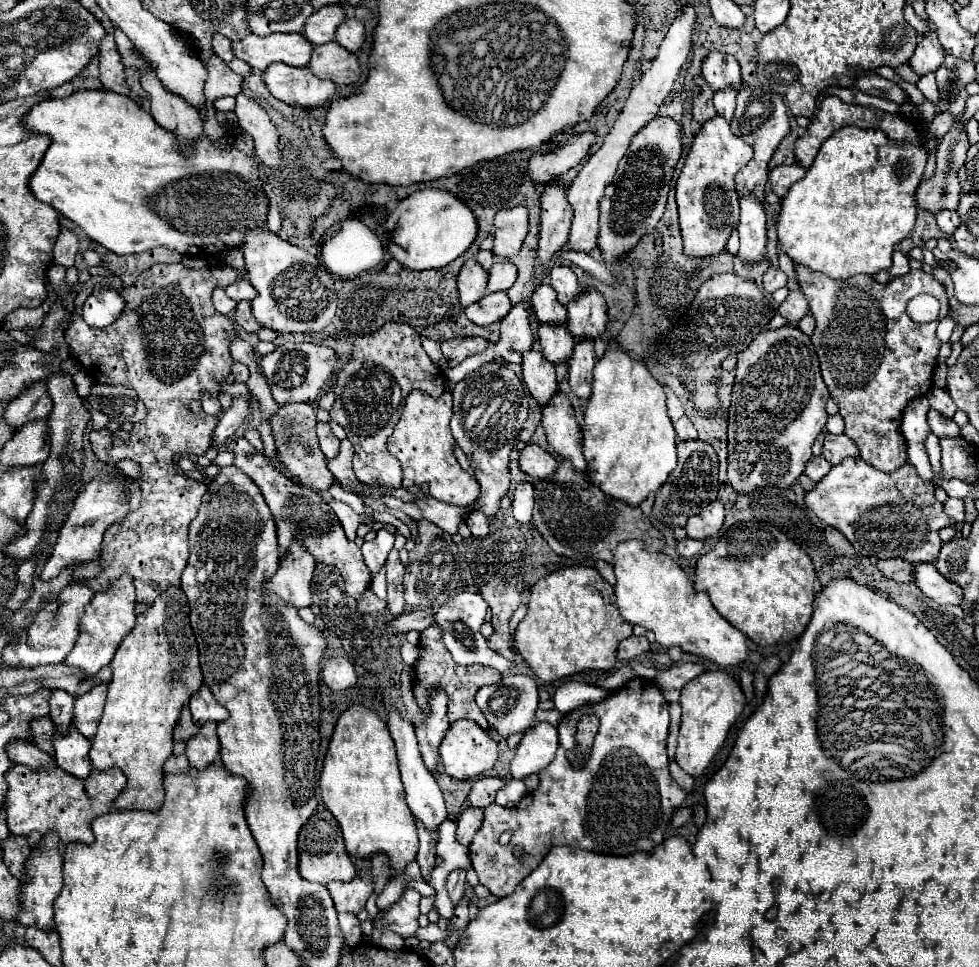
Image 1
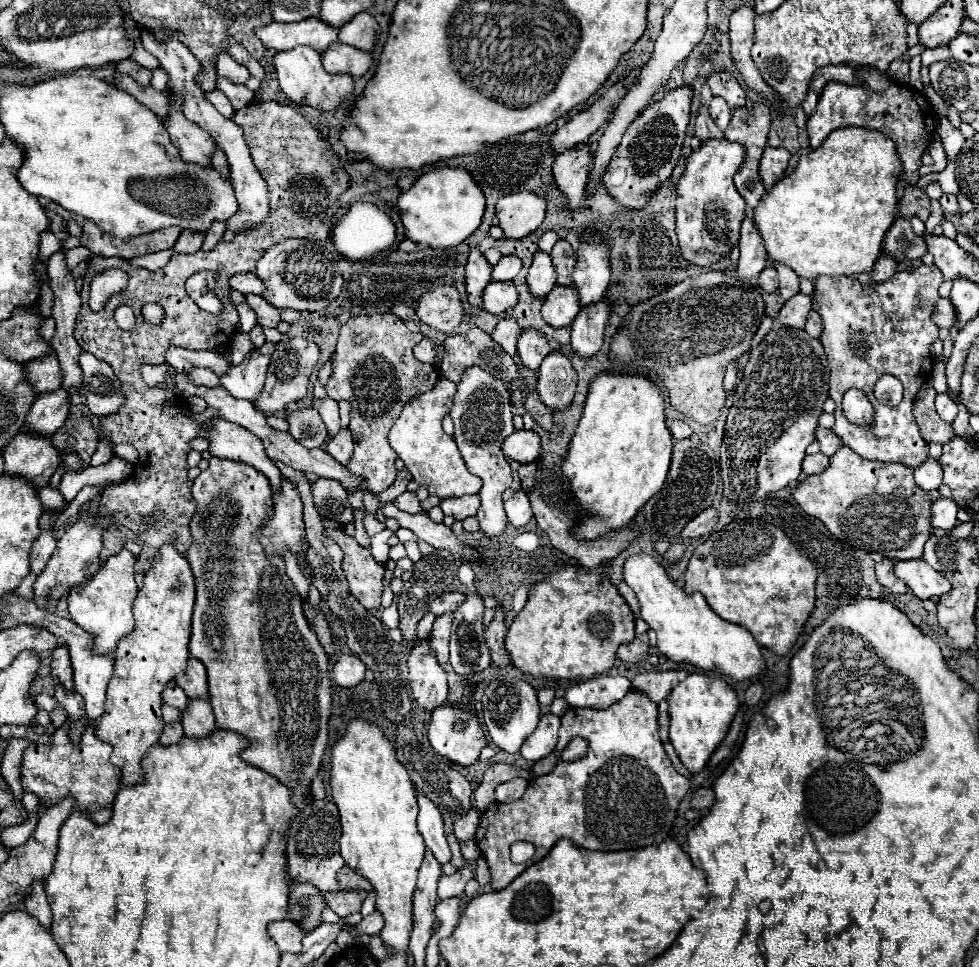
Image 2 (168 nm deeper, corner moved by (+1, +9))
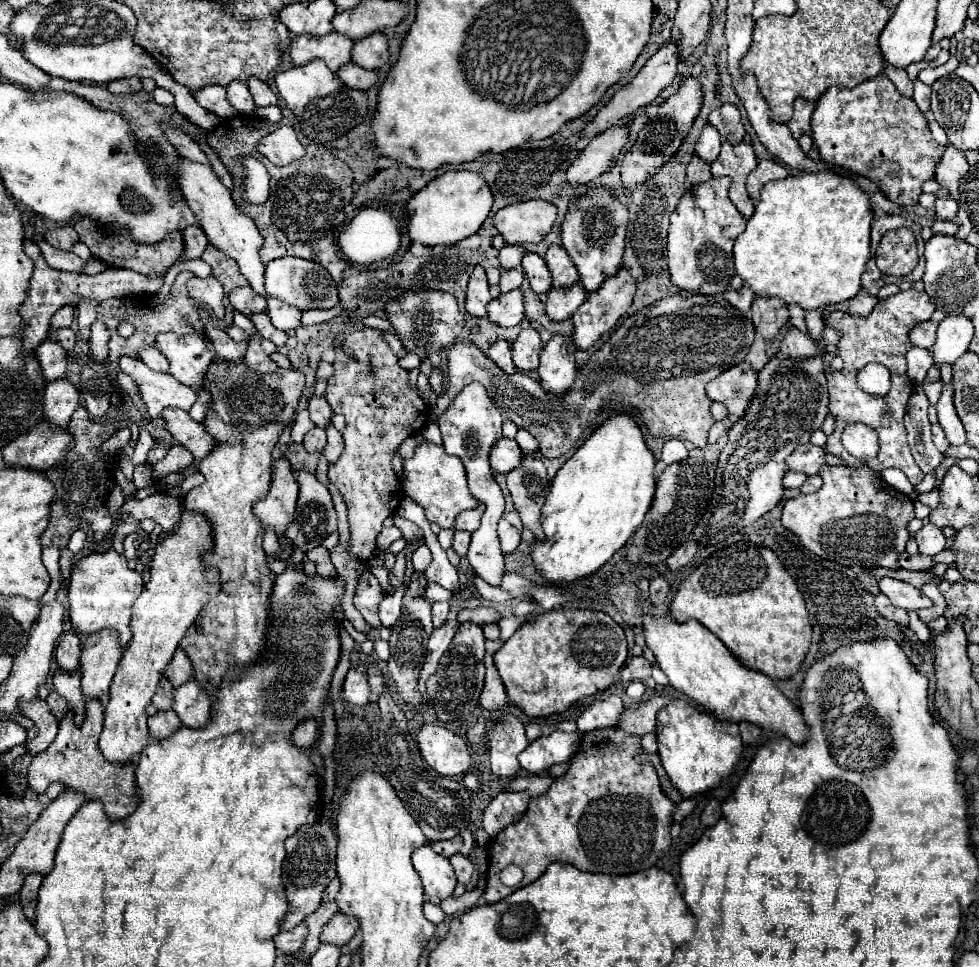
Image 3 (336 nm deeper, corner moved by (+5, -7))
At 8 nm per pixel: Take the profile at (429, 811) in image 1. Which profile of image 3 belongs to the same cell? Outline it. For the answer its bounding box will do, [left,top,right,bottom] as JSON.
[412,844,456,898]

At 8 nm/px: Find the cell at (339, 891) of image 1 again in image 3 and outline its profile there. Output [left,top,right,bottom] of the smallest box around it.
[322,914,360,946]

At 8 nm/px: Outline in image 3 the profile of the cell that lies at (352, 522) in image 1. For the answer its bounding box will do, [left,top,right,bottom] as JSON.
[284,470,336,554]

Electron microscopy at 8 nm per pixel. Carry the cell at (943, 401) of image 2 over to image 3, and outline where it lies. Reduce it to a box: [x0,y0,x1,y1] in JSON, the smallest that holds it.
[932,424,948,452]

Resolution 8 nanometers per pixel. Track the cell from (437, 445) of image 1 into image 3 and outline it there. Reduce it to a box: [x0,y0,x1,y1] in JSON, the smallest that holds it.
[404,442,478,530]

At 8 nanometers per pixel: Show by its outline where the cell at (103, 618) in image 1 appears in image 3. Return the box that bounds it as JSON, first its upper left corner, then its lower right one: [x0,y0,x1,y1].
[68,550,144,646]

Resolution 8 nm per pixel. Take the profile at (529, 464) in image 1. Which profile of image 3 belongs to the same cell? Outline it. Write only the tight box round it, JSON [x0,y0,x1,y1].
[490,438,522,474]

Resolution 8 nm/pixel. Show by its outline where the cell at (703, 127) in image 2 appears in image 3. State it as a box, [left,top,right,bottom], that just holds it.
[686,156,712,186]

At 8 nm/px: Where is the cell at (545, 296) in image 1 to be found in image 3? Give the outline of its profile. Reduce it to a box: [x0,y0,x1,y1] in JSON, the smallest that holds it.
[522,252,552,294]

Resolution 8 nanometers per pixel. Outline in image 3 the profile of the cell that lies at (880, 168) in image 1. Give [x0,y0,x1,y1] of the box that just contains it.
[734,170,872,310]

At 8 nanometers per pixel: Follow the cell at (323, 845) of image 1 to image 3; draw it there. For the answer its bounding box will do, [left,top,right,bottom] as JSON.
[280,820,338,930]

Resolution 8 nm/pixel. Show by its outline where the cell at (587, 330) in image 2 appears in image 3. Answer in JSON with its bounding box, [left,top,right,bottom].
[572,268,636,350]

